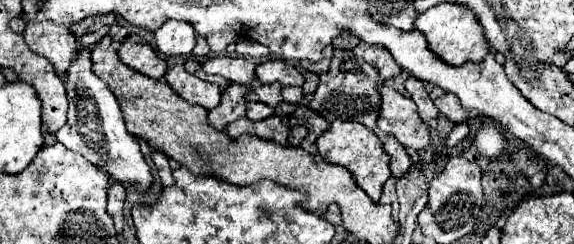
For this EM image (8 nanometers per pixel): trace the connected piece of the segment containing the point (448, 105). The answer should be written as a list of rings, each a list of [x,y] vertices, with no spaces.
[[[444,93],[442,97],[434,99],[434,105],[440,109],[440,113],[452,121],[452,123],[464,123],[470,119],[470,113],[460,105],[458,97],[452,93]]]

